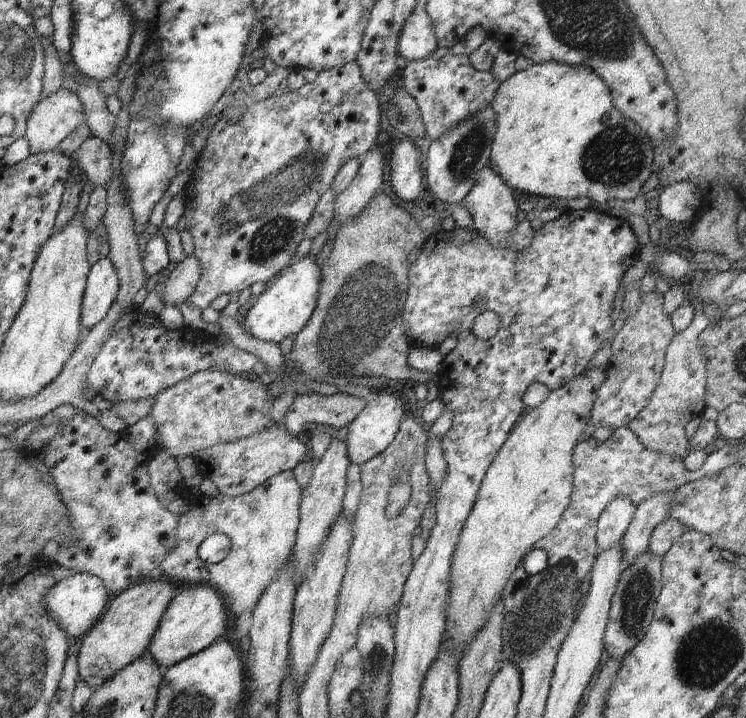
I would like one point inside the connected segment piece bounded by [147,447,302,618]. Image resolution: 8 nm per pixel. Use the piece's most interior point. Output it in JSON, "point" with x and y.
{"point":[261,526]}

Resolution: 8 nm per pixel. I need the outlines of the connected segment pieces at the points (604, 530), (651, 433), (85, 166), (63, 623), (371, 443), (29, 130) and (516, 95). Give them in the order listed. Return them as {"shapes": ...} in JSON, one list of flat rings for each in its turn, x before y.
{"shapes":[[[629,496,616,497,606,506,597,520,595,539,599,552,608,551,620,544,636,509,637,506]],[[703,307,698,308,699,311,695,313,690,326,685,331,676,333,668,345,660,382,651,394,647,406,628,426,647,449,678,455,682,459,688,456,690,451,684,427,707,408,704,404,707,385,706,357,699,345,699,338,711,324,701,311]],[[90,136,74,156,79,169,95,187,107,189,115,164,114,154,110,146,96,136]],[[76,573,69,578,55,583,49,589,41,604,47,616,65,631,72,640,81,639,86,635,107,610,110,592,104,587,103,581,87,573]],[[383,390,368,398,364,410,345,429,345,444,349,461,361,466,384,452,398,433,399,425,404,418,404,409,404,404,399,398]],[[67,82,55,94,49,95,46,99,40,98,30,114,24,136,30,145,30,153,36,155,56,150,86,120,83,105,80,103,74,85]],[[560,62,534,63,500,83,492,110,496,112,496,134,492,140,490,167,512,191,528,194,532,199,591,198,594,207,610,199,635,199,652,173,652,154,656,146,642,128,616,110,606,82,590,68]]]}

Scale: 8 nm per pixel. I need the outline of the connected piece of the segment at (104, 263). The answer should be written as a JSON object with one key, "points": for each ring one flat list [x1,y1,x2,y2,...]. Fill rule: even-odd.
{"points":[[108,257,91,266,82,299,80,322,83,332,96,326,106,316,119,290,120,278]]}

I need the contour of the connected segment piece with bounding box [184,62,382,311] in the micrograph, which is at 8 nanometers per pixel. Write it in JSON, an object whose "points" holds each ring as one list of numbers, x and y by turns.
{"points":[[356,62,335,67,318,74,312,84,306,84,299,90,287,90,280,97,270,97,259,101,254,95,247,94,242,88,233,96,232,102,220,114,220,120,208,138,206,148,198,152,195,167,191,172,188,186,185,186,186,231,192,236,194,256,200,264,200,281,190,298,186,299,191,307,204,308,211,306,211,302,222,294,242,292,244,289,258,282,267,283,276,277,285,267,295,262,297,248,305,238,304,230,314,214,320,198,332,187,338,172,353,159,362,159,371,151,380,132,382,106,379,103,378,94,367,88,366,82,362,80,362,72]]}

